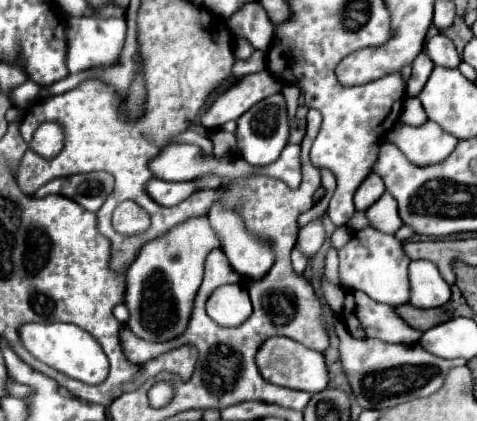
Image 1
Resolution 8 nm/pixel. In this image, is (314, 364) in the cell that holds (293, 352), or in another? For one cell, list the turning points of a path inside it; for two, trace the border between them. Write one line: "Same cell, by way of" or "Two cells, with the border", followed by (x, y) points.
Same cell, by way of (304, 358)

